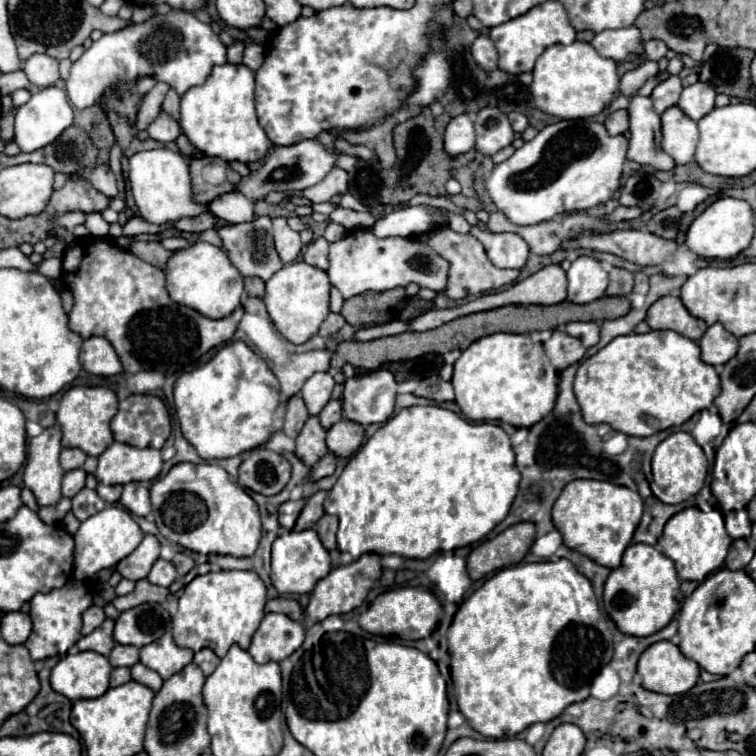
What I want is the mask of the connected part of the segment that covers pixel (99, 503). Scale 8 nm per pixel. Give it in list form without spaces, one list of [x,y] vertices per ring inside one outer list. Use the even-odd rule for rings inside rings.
[[[83,488],[83,490],[73,498],[73,508],[71,508],[71,512],[83,522],[85,518],[101,512],[105,506],[107,506],[107,504],[99,498],[99,494],[97,494],[95,490]]]

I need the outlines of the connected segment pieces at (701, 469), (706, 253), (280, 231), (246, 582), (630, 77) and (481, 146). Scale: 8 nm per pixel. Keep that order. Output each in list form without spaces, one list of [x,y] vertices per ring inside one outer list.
[[[675,432],[657,446],[652,457],[651,468],[650,488],[655,497],[665,504],[679,504],[695,496],[703,488],[703,482],[707,476],[707,458],[691,434]]]
[[[723,196],[723,198],[715,200],[701,216],[697,216],[693,220],[693,224],[687,230],[685,244],[691,252],[695,252],[701,258],[729,260],[751,244],[753,232],[755,232],[755,226],[753,226],[751,206],[745,200]]]
[[[283,216],[273,218],[273,238],[275,238],[275,248],[285,264],[293,262],[301,252],[303,244],[299,240],[299,232],[293,232],[287,224],[287,218]]]
[[[221,570],[197,576],[185,586],[179,598],[179,610],[173,616],[173,640],[177,646],[191,648],[193,652],[211,648],[219,658],[229,652],[231,644],[239,644],[247,650],[265,616],[265,602],[267,588],[255,572]]]
[[[653,60],[645,62],[643,66],[639,66],[639,68],[631,70],[631,72],[627,72],[627,74],[621,78],[619,92],[625,94],[625,96],[633,96],[633,94],[635,94],[635,92],[637,92],[649,78],[657,76],[657,72],[659,72],[657,62],[653,62]]]
[[[487,106],[475,116],[475,134],[477,134],[477,150],[485,156],[497,154],[501,148],[513,142],[513,128],[505,112],[495,106]]]

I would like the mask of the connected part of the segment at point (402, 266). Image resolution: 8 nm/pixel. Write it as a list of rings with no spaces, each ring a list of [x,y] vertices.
[[[359,228],[331,244],[327,274],[343,298],[351,298],[367,290],[385,292],[407,284],[419,284],[421,288],[443,292],[447,286],[449,262],[417,238],[377,238],[369,228]]]

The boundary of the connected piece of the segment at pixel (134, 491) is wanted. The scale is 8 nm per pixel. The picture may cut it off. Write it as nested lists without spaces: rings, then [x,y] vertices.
[[[129,482],[123,486],[121,504],[135,516],[147,516],[151,512],[149,486],[145,482]]]

